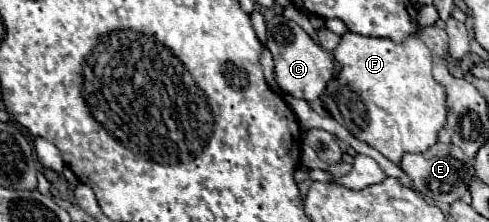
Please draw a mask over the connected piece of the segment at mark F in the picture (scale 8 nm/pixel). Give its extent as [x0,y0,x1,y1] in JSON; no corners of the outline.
[327,31,447,165]

